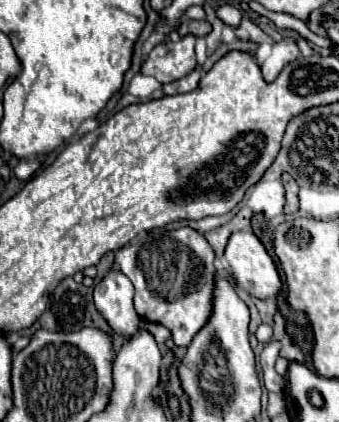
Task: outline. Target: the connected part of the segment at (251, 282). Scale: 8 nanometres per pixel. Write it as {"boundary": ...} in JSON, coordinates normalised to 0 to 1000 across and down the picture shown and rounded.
{"boundary":[[[693,550],[664,588],[664,611],[681,630],[693,668],[764,711],[811,711],[829,697],[835,668],[805,611],[746,550]]]}

